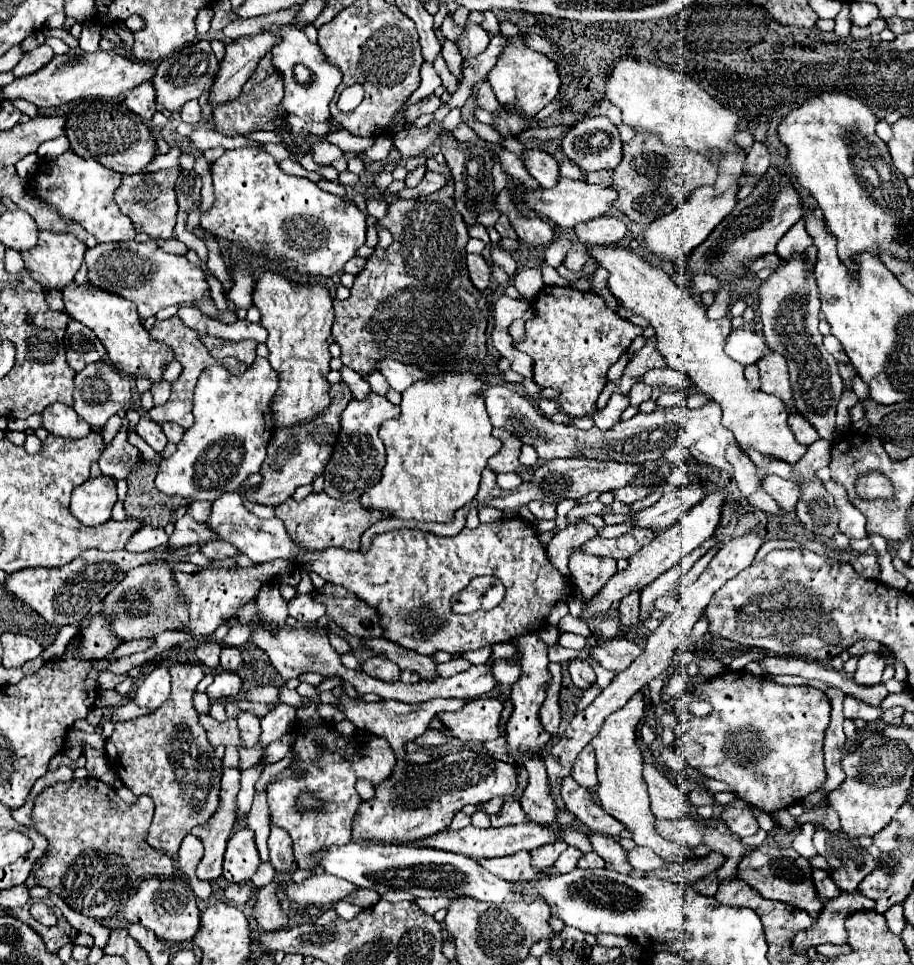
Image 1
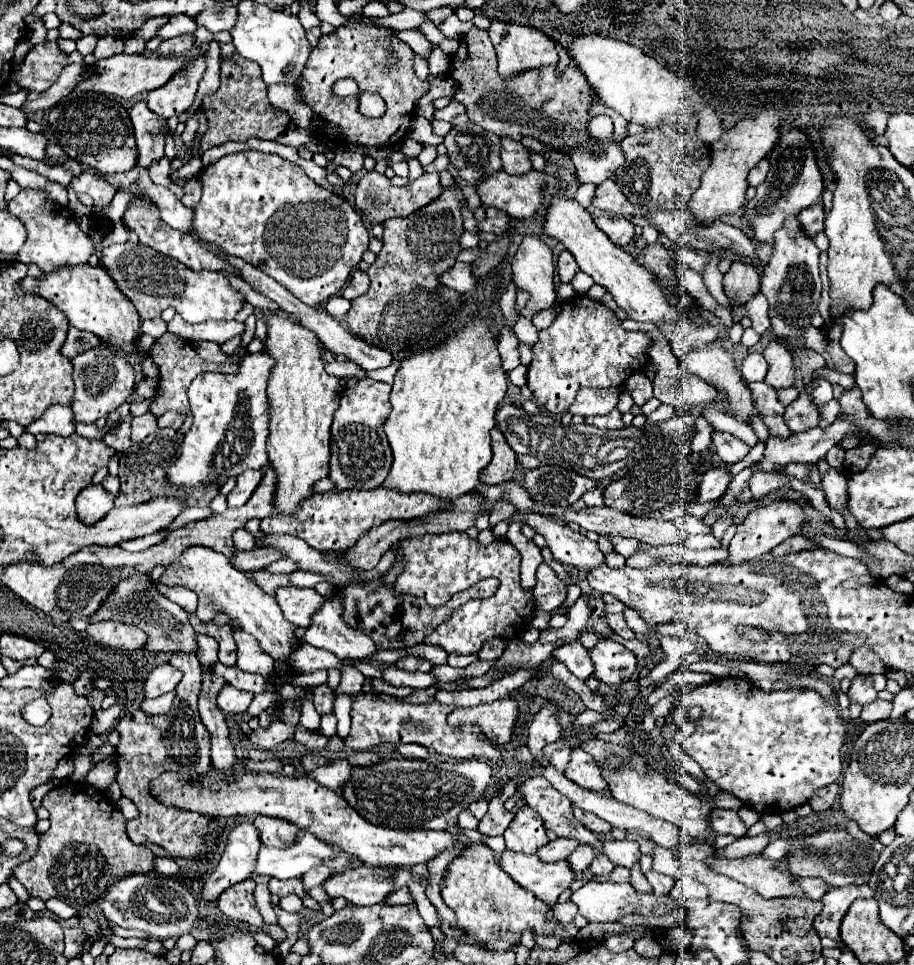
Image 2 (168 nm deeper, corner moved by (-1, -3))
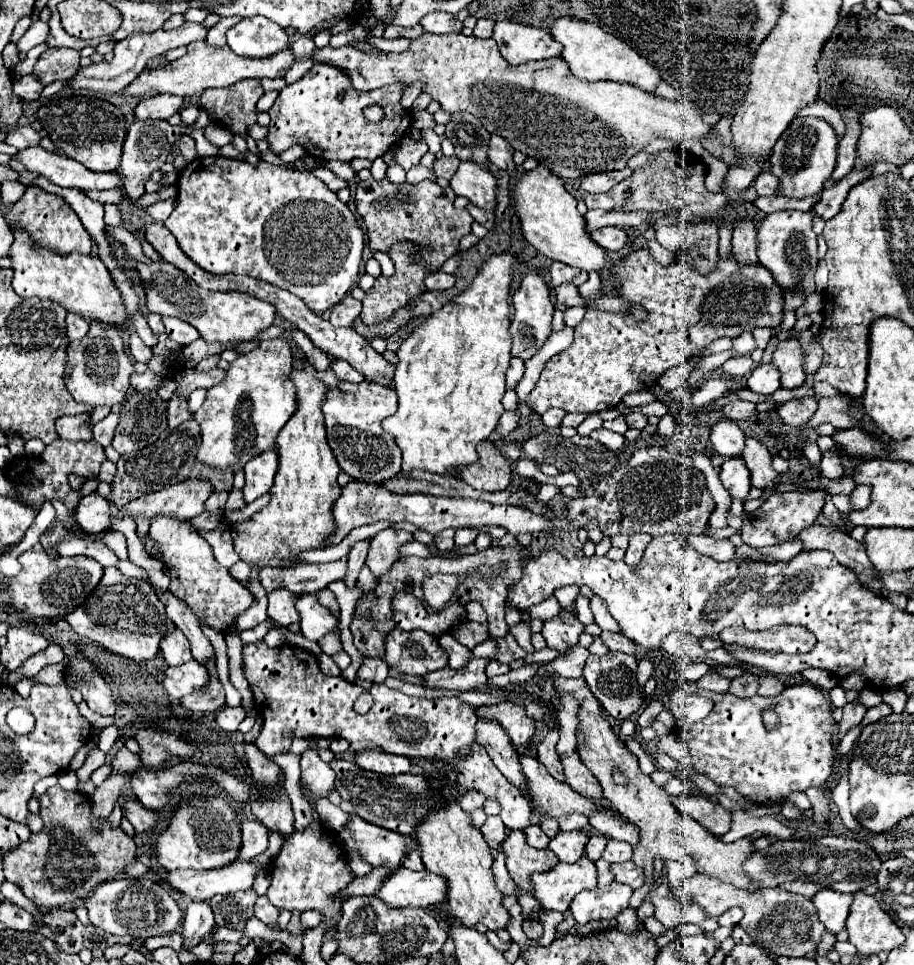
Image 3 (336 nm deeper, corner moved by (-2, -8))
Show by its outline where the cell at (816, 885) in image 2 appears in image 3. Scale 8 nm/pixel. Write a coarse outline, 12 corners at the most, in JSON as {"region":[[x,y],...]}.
{"region":[[788,881],[780,885],[790,893],[812,897],[818,885],[808,881]]}

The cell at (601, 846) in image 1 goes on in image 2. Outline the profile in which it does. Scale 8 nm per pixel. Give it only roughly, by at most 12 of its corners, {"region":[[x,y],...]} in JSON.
{"region":[[541,774],[527,776],[517,796],[557,836],[603,840],[575,820],[571,802]]}

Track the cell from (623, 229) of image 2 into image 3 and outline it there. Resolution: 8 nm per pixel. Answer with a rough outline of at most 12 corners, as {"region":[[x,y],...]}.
{"region":[[620,227],[592,231],[592,241],[606,251],[620,251],[628,233]]}

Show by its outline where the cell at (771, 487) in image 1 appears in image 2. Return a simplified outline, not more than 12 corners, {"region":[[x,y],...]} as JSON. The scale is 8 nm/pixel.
{"region":[[755,472],[749,490],[753,498],[789,488],[779,472]]}

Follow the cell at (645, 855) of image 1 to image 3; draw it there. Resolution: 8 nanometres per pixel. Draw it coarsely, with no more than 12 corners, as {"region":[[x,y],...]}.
{"region":[[608,841],[602,859],[624,863],[632,857],[632,845],[624,841]]}

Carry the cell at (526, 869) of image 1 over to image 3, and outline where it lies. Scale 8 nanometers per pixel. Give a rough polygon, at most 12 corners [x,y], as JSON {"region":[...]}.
{"region":[[588,857],[534,873],[542,909],[564,913],[580,891],[598,887]]}

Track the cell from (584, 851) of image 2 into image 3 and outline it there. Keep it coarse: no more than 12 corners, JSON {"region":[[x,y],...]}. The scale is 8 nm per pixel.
{"region":[[592,835],[586,845],[586,857],[598,861],[608,837]]}

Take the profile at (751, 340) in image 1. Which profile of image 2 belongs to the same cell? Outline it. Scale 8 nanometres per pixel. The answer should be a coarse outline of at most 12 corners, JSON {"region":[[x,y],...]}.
{"region":[[759,352],[747,354],[741,374],[747,382],[763,380],[767,360]]}

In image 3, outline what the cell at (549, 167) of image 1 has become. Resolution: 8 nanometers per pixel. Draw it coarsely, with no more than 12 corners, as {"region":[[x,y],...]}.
{"region":[[490,135],[488,159],[512,173],[512,147]]}

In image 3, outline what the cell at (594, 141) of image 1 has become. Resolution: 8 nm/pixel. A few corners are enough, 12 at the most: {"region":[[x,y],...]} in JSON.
{"region":[[632,169],[592,173],[582,181],[586,193],[610,191]]}

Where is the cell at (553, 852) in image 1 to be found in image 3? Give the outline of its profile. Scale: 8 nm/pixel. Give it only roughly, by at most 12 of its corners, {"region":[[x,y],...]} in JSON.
{"region":[[558,833],[550,851],[564,863],[574,863],[584,855],[588,833]]}

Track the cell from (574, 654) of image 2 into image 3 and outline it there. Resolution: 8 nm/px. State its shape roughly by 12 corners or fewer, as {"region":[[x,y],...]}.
{"region":[[574,613],[544,621],[550,649],[564,653],[578,643],[584,625]]}

